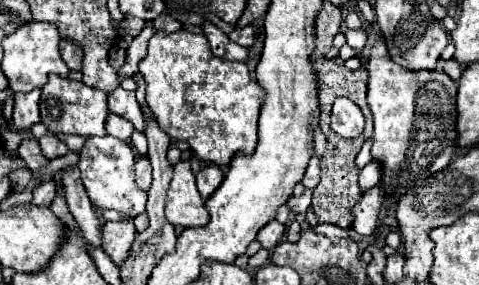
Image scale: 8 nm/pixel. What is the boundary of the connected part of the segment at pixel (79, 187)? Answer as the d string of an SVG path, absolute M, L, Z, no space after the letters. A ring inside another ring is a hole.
M76 165L64 171L62 183L64 183L64 193L66 193L70 213L74 215L84 239L94 249L102 249L102 229L100 229L102 221L100 215L96 213L96 207L92 205L92 201L84 191L84 185L80 181L80 171Z

